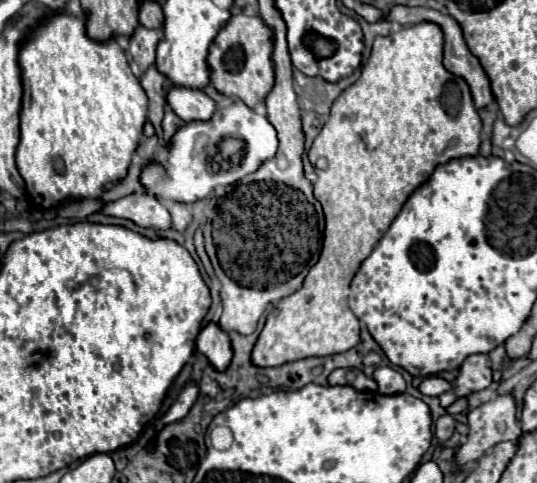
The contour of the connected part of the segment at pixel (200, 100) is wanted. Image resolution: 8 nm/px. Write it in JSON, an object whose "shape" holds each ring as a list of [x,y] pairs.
{"shape":[[[172,86],[168,92],[168,104],[172,110],[184,120],[184,122],[196,122],[196,120],[210,120],[216,102],[208,98],[202,90],[192,90],[192,88],[176,88]]]}

